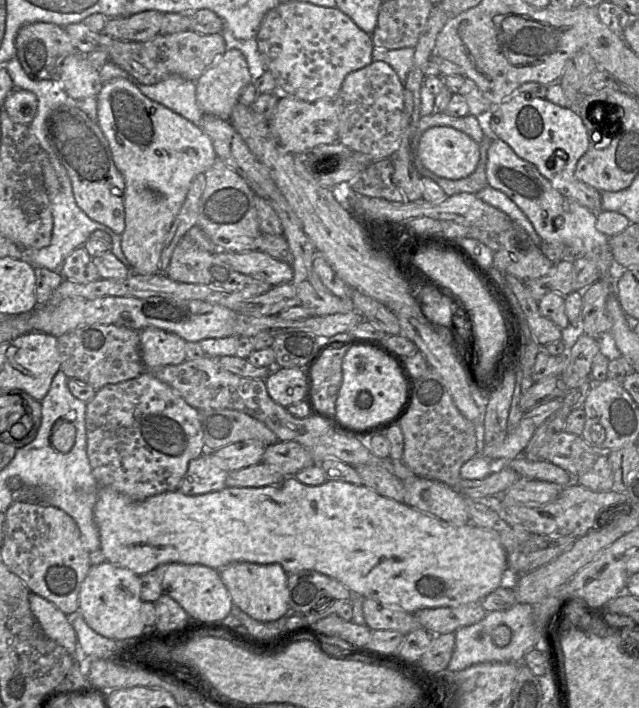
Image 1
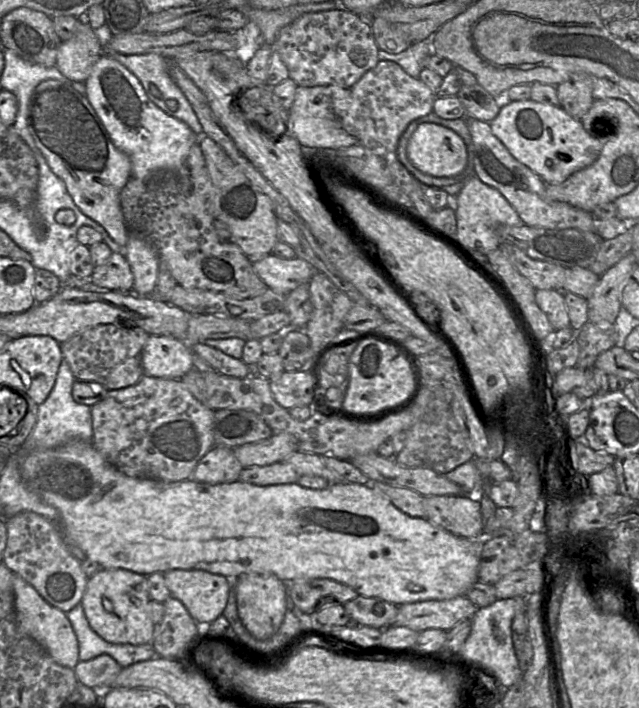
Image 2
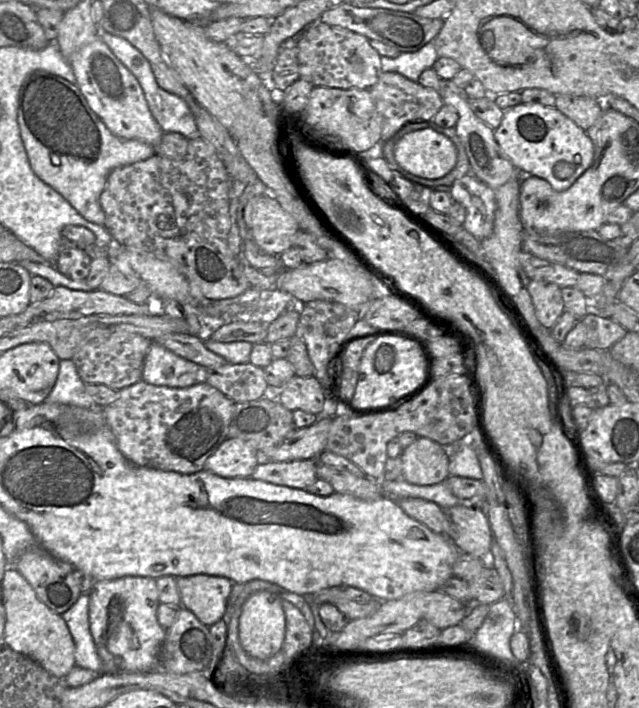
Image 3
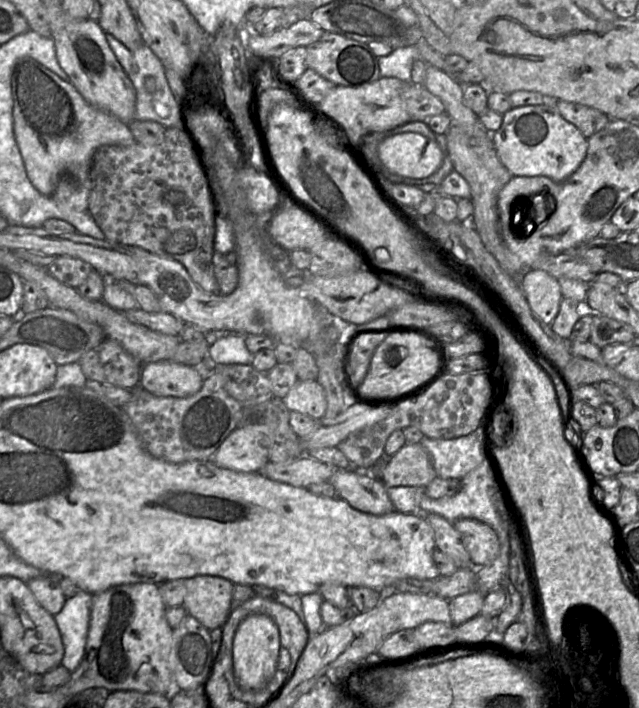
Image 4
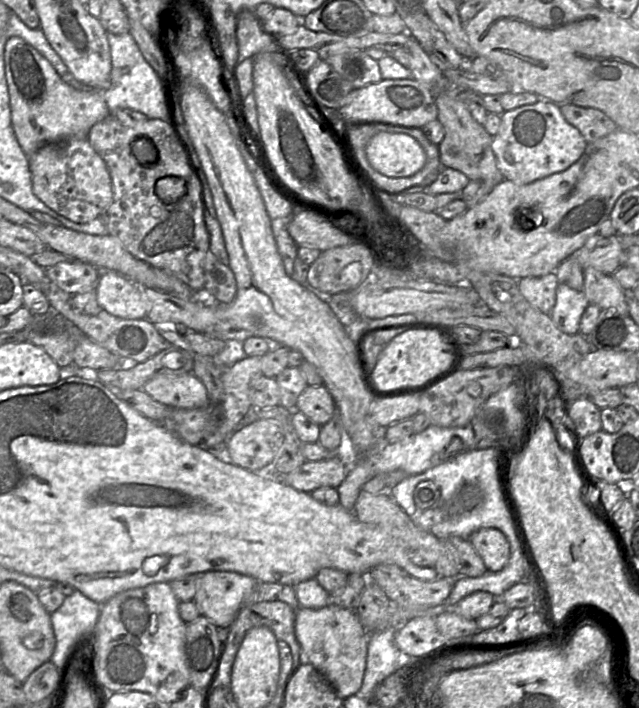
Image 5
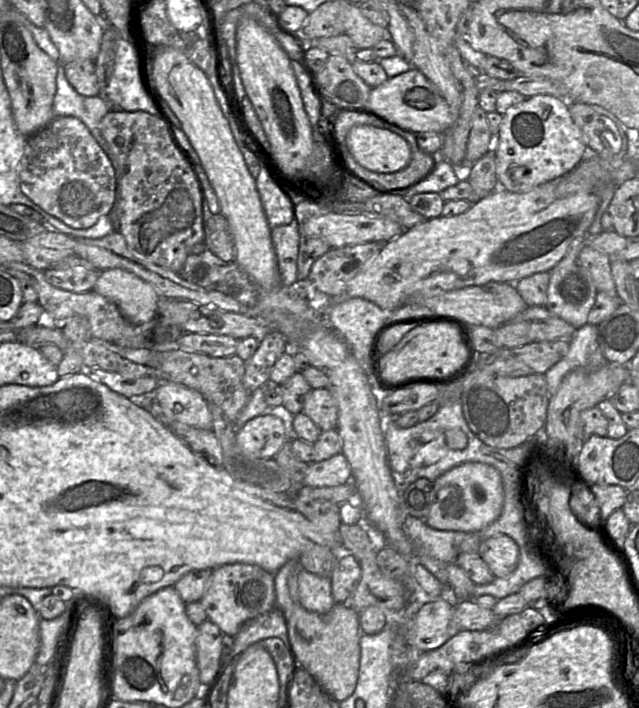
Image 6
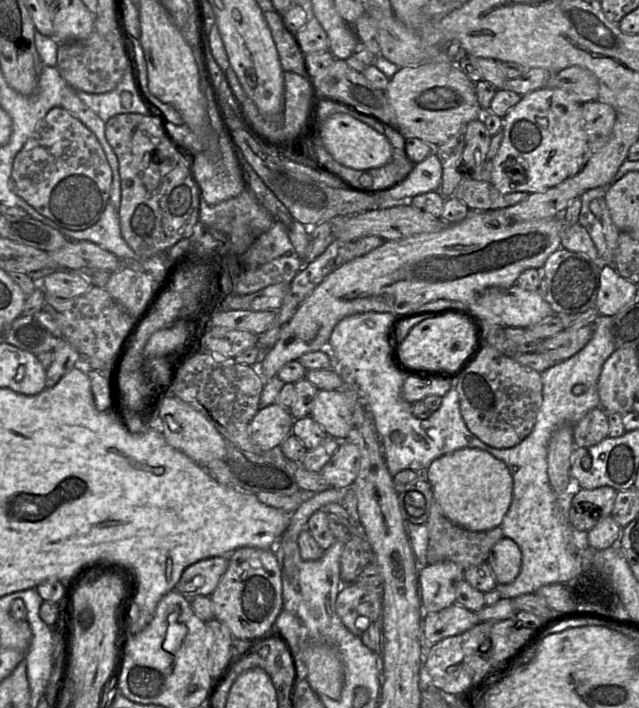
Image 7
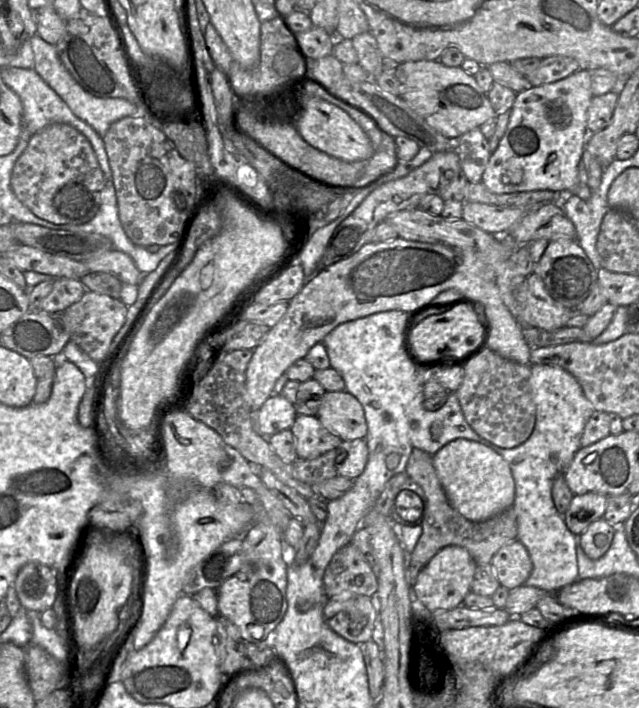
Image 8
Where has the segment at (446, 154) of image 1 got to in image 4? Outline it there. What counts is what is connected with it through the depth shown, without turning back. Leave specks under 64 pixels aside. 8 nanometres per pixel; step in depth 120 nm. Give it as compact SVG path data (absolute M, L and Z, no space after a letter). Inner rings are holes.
M403 132L386 138L378 146L378 154L384 166L400 177L427 179L438 169L444 169L443 152L439 145L419 133Z

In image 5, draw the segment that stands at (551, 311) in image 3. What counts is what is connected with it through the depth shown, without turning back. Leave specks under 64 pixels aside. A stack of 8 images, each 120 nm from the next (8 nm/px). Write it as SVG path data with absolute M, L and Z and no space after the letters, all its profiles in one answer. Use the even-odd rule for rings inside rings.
M556 273L517 280L524 298L541 312L550 314L556 303L556 289L559 285Z

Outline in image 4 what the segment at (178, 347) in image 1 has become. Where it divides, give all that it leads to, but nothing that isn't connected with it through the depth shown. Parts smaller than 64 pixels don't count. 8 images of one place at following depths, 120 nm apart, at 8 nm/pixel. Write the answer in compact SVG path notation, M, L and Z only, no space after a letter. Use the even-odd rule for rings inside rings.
M165 360L144 363L139 386L156 396L185 398L196 394L203 383L195 367Z

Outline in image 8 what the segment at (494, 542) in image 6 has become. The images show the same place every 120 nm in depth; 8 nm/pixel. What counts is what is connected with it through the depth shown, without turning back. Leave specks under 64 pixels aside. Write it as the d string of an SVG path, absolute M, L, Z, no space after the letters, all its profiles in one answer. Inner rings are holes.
M518 540L501 547L490 564L499 584L508 590L524 585L533 569L526 547Z

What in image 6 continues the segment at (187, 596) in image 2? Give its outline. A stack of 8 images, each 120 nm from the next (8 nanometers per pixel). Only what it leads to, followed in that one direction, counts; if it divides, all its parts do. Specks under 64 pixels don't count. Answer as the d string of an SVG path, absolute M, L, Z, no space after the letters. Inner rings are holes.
M244 563L226 564L212 569L206 590L199 601L208 617L223 634L235 636L242 625L276 607L274 573Z

